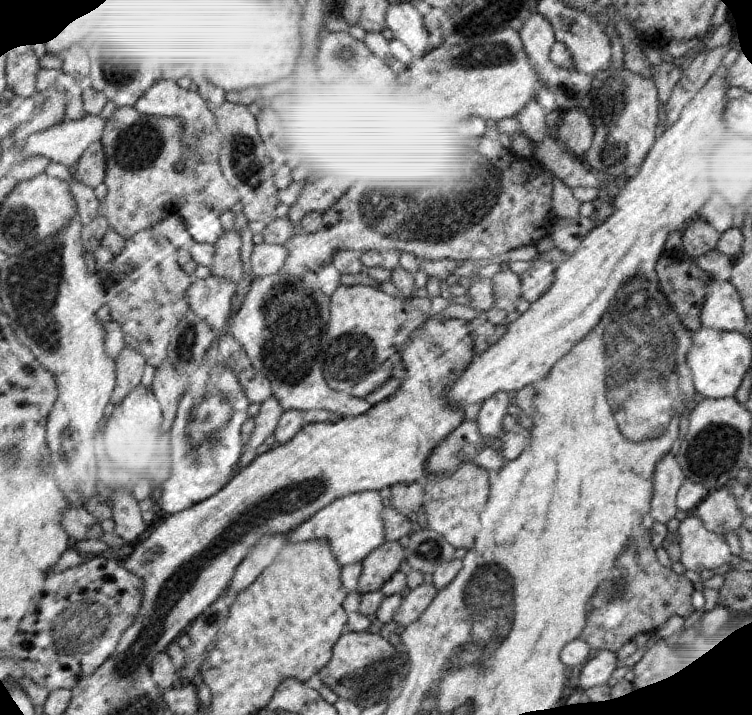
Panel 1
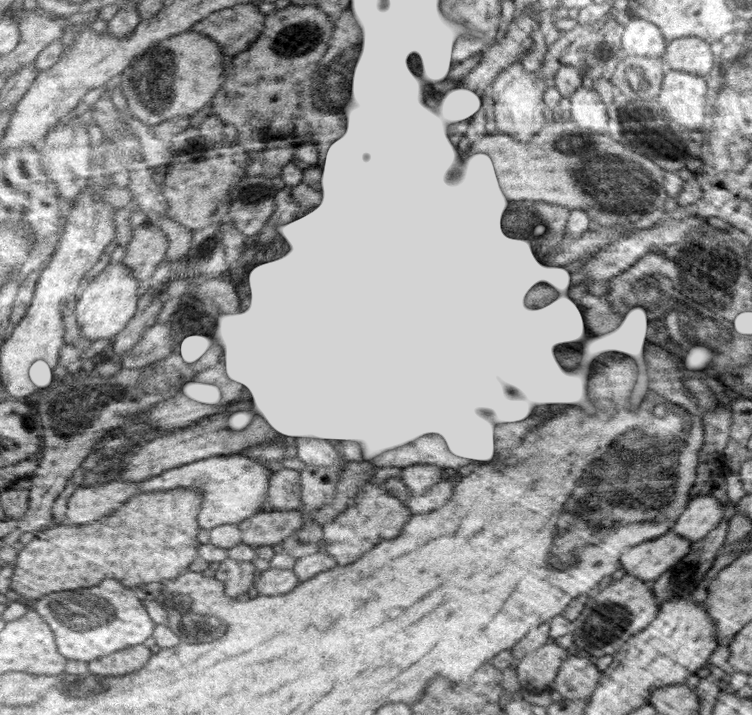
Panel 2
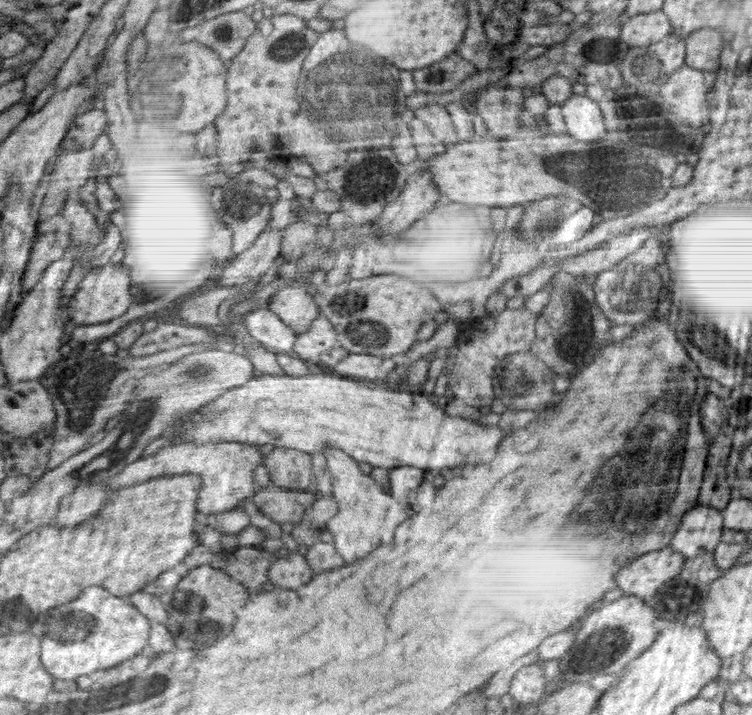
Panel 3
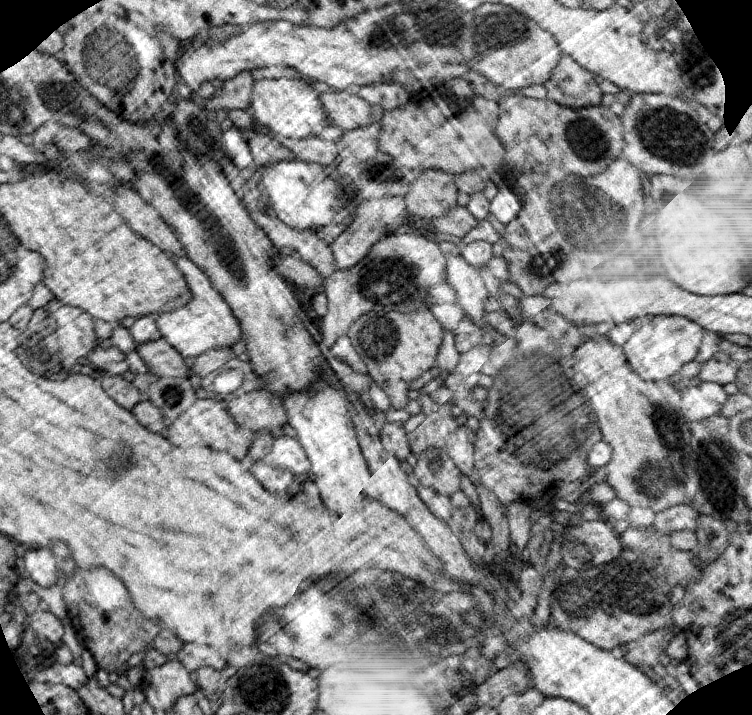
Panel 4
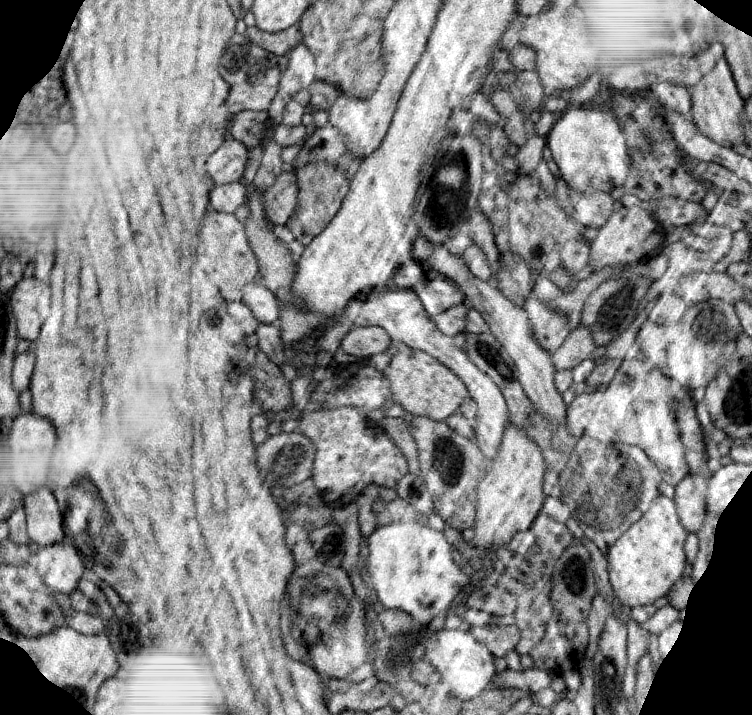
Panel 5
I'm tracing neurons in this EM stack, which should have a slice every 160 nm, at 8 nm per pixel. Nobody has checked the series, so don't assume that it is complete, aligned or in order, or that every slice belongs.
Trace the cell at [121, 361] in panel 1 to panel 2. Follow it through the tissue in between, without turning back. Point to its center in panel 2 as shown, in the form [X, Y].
[147, 252]

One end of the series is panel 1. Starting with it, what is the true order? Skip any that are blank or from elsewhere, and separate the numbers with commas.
1, 4, 2, 3, 5

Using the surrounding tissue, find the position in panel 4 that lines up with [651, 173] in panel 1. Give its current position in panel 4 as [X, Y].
[562, 634]

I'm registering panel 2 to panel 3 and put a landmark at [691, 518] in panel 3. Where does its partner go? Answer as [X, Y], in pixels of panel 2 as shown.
[689, 512]

